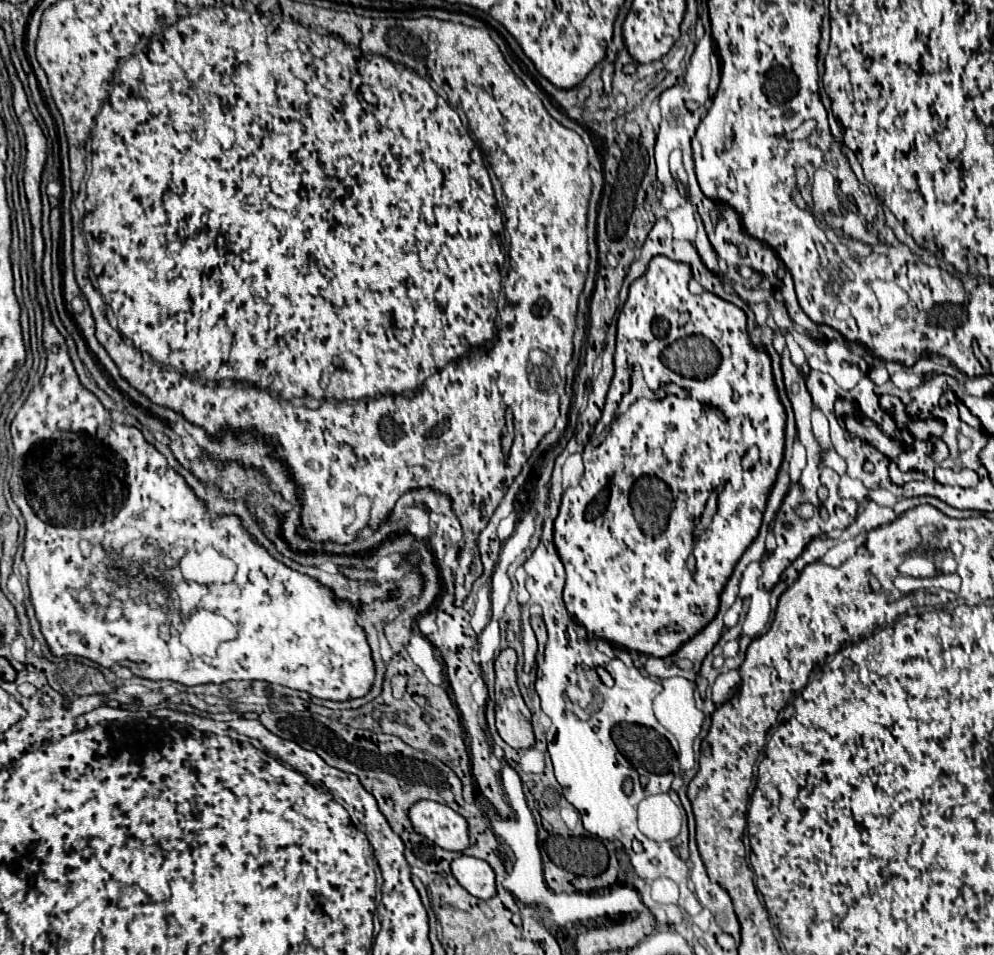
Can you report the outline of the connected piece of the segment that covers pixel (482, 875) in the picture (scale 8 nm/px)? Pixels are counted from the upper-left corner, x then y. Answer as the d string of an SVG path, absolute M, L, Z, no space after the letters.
M461 855L451 863L453 877L475 897L491 899L497 895L495 871L483 859Z

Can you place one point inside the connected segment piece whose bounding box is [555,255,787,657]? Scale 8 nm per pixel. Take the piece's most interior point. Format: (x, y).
(642, 593)

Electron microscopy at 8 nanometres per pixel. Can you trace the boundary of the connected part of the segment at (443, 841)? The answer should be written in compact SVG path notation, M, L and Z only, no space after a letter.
M417 801L409 817L415 831L429 837L435 845L459 853L469 847L469 825L465 817L443 803Z

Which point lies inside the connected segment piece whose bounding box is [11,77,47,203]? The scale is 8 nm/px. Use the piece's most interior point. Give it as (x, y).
(36, 156)

